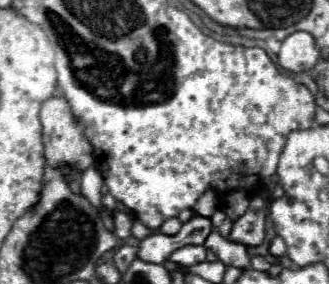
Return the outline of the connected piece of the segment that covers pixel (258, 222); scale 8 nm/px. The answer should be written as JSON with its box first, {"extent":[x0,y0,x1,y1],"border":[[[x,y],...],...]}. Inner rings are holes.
{"extent":[229,196,267,246],"border":[[[253,196],[249,210],[233,222],[229,240],[243,246],[259,246],[265,240],[265,212],[267,202],[261,196]]]}

